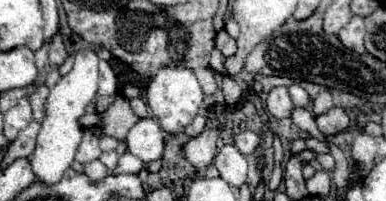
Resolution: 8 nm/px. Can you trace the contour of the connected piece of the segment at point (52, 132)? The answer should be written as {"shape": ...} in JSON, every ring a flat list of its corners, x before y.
{"shape":[[85,48,75,54,73,70,63,76,55,88,51,88,49,100,45,104,45,118,41,122,41,132,37,136,37,148,31,154,31,166,37,176,37,180,45,184,55,184,63,176,63,172,73,164,75,152,81,144,83,128,79,126,79,118,85,114,85,108,89,102,93,102,97,92,97,78,99,78,99,56]]}

